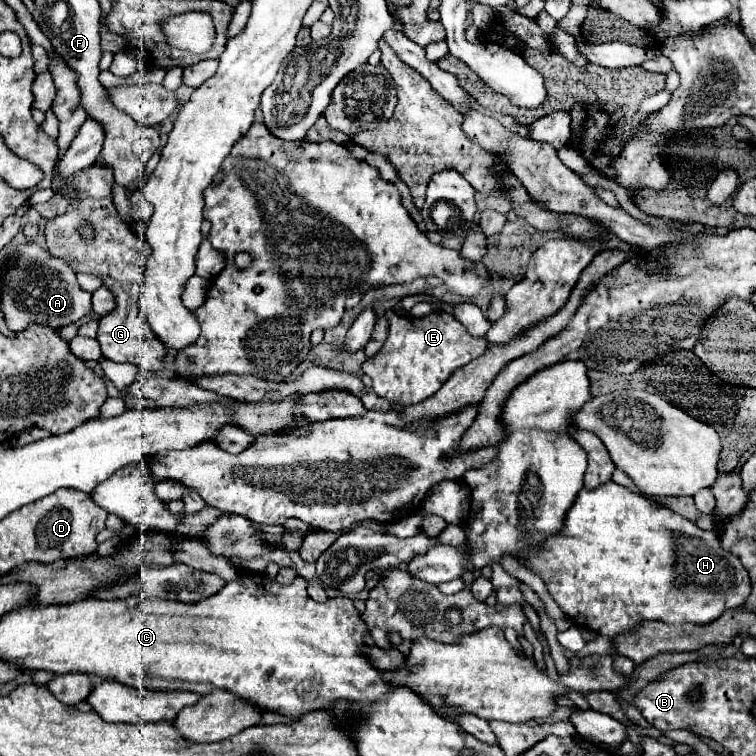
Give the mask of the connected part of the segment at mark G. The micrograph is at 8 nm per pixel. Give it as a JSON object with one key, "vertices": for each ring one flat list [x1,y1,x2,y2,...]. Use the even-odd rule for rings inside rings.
{"vertices":[[58,163,52,173,52,191,54,193,68,193,70,187,74,187,70,197,70,207,66,213,56,215,46,223,46,247,52,255,66,259,76,273,92,273,100,275,104,279,104,285,114,293,116,297,116,309,114,313,100,319,98,335,102,353,106,359,116,363,134,363,138,371,142,373,154,373,162,371,166,349,158,337,150,331,146,319,136,307,140,287,144,283,144,269,146,259,150,257,150,245,144,237,136,235,132,227,120,219,114,203,112,203,112,185,114,177,110,167,102,167,98,163,86,167,86,171,78,171,78,175,70,175,66,183,58,183],[82,223,90,223,94,227,94,239,82,239,78,229]]}

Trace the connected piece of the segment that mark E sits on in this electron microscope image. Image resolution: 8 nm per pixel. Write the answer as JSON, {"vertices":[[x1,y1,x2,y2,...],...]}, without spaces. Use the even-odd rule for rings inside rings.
{"vertices":[[393,309,387,310,390,331,384,347,372,359,362,363,362,371,372,379,372,389,378,397,388,399,392,405,414,405,434,395,444,381,472,359,486,351,484,337,472,337,464,325,444,311,434,311,428,317,400,317]]}

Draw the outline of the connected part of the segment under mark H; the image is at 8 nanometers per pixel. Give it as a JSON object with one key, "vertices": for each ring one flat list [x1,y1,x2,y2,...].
{"vertices":[[614,481,594,491,582,489,566,515,564,529,546,539,536,553,530,553,526,563,544,579,552,599,576,625,586,625,606,637,618,637,642,619,658,619,670,625,706,625,724,611,742,605,752,589,746,567,738,557,722,551,714,531,702,531,690,519]]}

